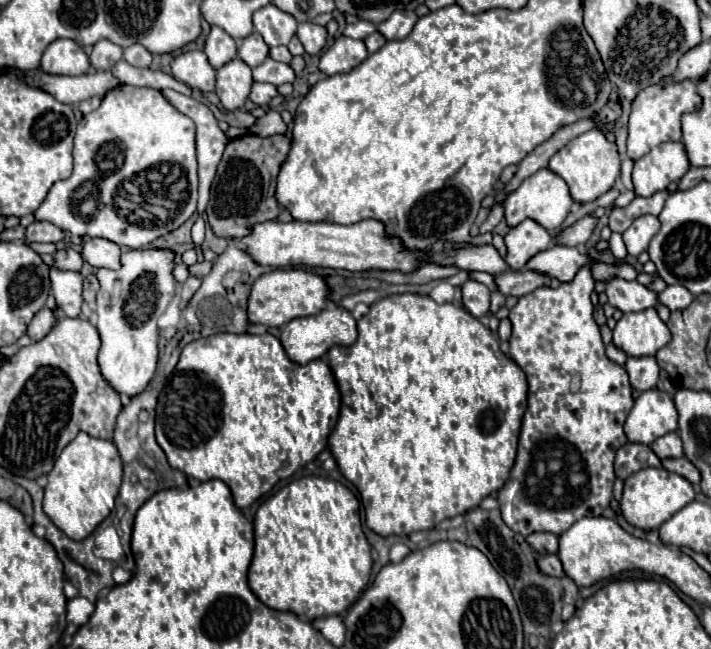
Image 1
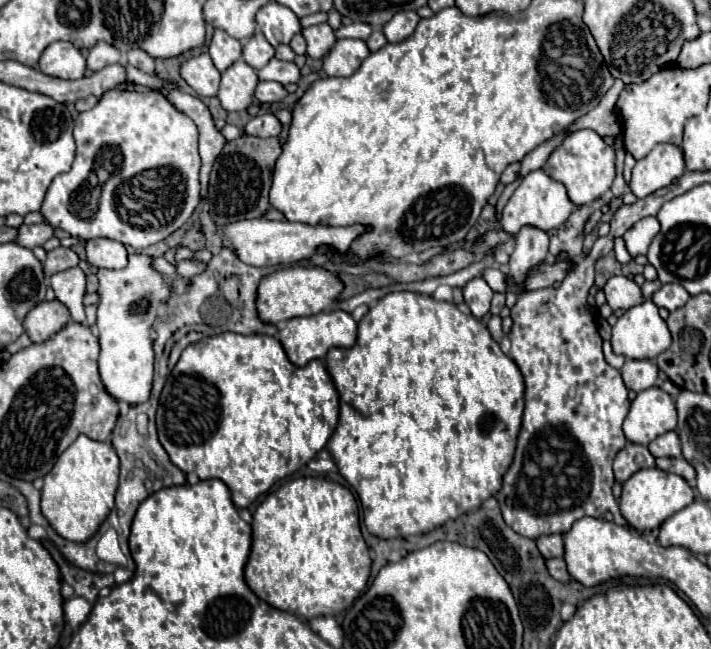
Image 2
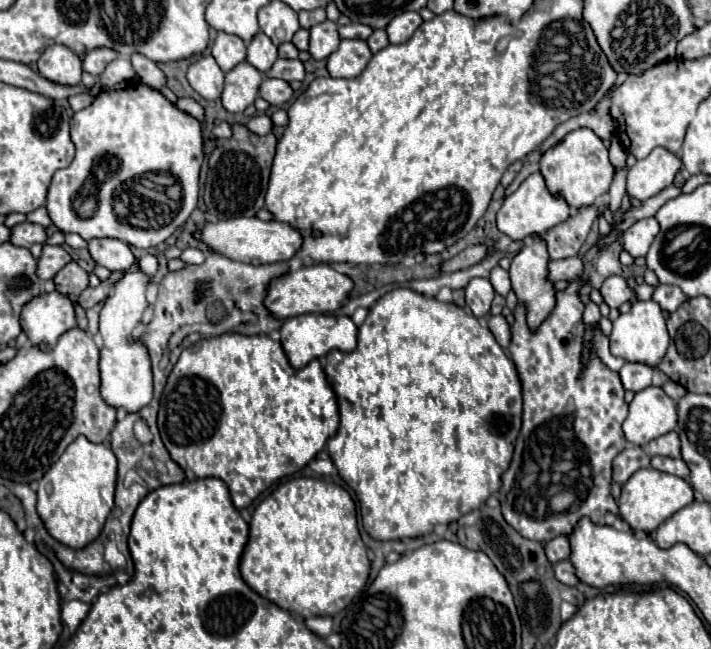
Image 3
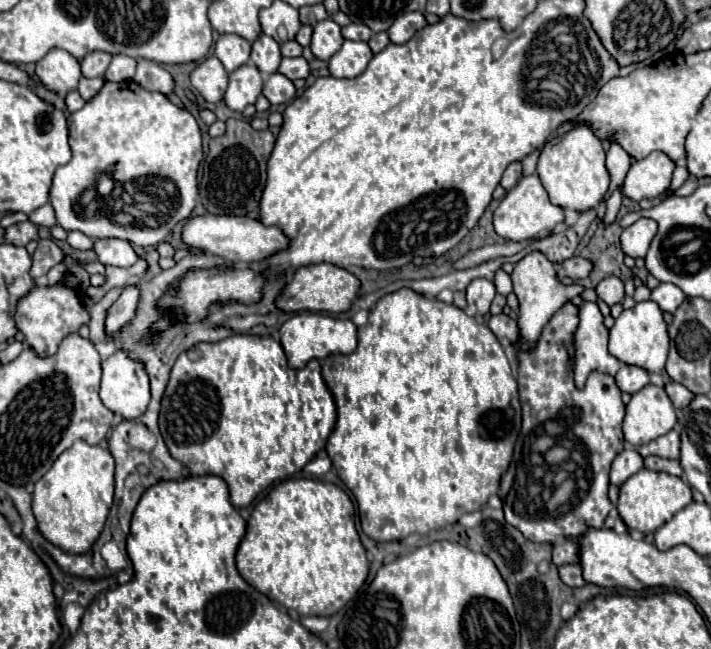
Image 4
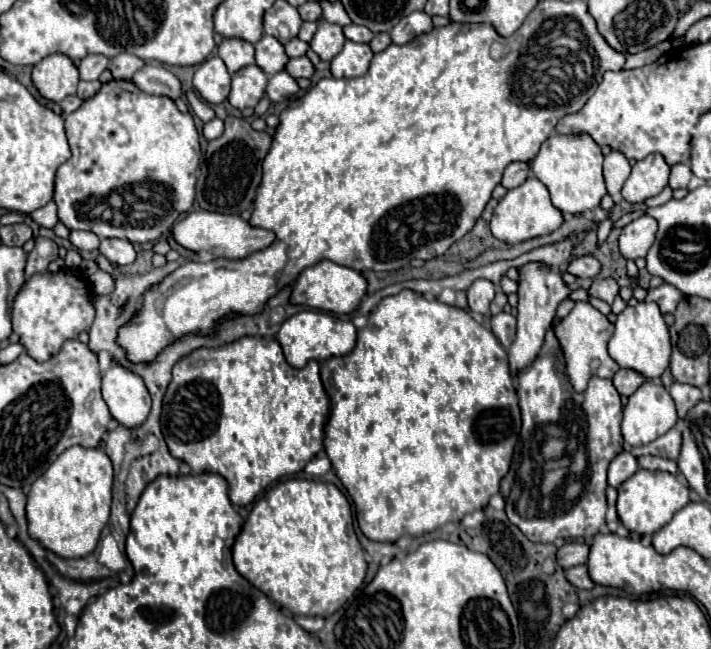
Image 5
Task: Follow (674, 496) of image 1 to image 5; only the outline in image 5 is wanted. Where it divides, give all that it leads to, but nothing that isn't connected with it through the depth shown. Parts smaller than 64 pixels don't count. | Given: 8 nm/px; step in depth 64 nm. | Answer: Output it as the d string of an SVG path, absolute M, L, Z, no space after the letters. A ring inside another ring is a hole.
M638 470L634 476L622 482L618 488L618 516L622 524L636 534L654 534L660 530L672 516L684 508L690 498L690 488L674 474L668 472L650 472L650 470Z

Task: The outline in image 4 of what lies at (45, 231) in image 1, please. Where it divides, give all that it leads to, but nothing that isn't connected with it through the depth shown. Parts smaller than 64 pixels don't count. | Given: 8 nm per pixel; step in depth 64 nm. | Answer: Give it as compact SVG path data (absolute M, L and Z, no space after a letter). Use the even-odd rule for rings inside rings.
M20 222L6 228L6 242L14 246L26 246L30 240L40 240L38 226L32 222Z

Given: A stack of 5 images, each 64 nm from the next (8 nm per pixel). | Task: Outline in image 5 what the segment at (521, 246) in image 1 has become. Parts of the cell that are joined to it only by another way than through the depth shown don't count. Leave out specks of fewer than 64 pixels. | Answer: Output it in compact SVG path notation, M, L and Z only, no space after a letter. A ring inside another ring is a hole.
M528 262L522 268L518 268L518 334L508 350L512 374L532 364L532 360L538 356L540 346L544 342L544 334L554 322L556 308L564 300L568 300L570 292L572 288L564 284L562 272L554 272L550 266L542 262Z

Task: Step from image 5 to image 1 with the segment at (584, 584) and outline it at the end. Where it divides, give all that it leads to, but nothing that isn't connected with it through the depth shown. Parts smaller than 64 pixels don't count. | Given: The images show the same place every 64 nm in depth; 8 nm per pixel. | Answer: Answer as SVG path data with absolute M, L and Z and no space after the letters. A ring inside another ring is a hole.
M538 554L536 556L538 568L548 576L564 576L564 570L560 568L560 560L556 554Z

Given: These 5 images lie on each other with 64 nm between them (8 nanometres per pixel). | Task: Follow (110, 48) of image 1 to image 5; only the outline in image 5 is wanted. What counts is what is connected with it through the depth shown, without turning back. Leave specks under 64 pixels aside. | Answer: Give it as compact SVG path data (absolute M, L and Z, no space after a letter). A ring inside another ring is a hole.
M88 54L78 66L82 80L98 80L106 68L108 68L108 58L102 54Z

